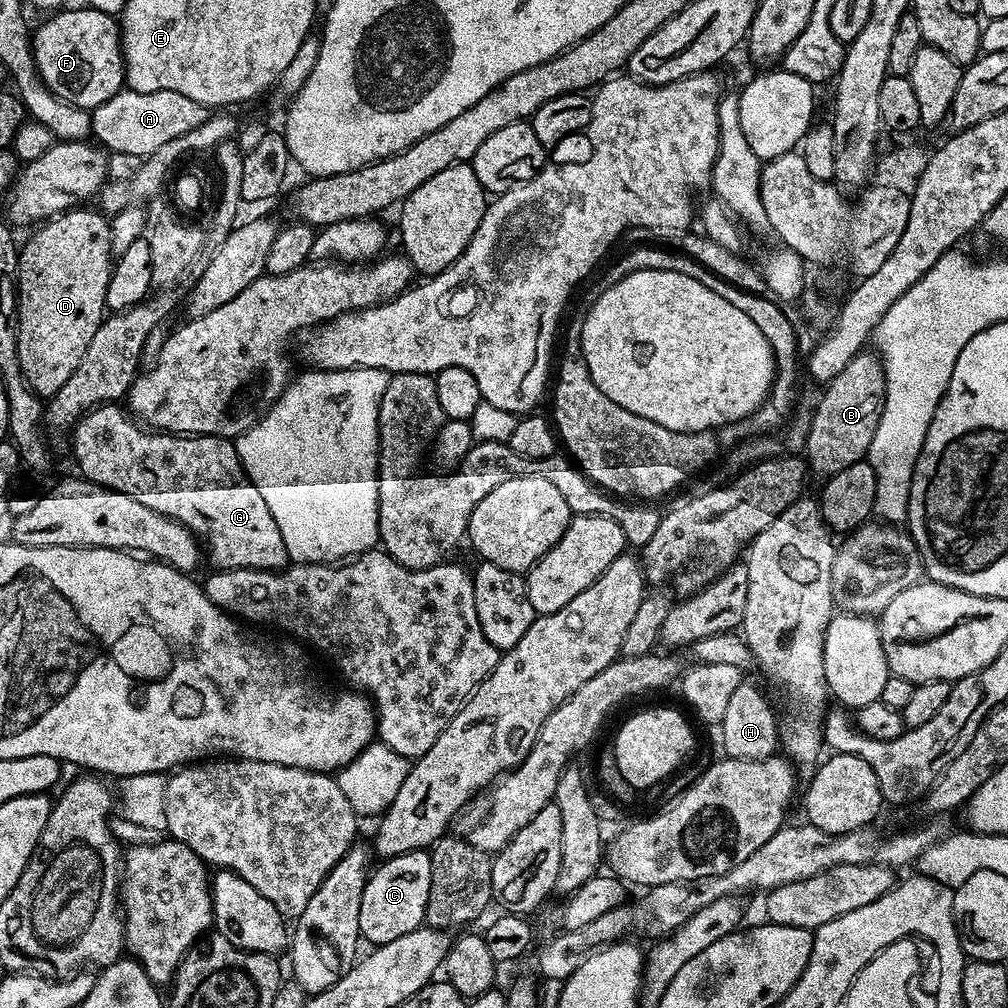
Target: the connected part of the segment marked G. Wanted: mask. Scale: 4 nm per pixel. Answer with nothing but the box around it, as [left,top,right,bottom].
[71,402,290,572]

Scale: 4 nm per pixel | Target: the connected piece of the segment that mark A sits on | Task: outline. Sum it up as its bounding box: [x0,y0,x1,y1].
[91,90,210,158]

